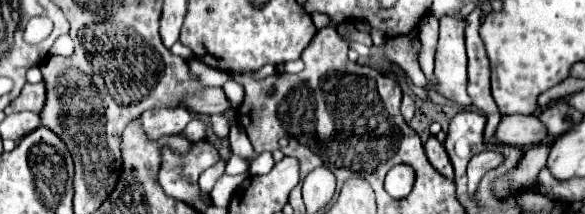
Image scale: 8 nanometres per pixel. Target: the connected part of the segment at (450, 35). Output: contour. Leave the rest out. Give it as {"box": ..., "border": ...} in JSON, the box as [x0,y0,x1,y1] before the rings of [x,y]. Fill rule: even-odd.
{"box":[428,17,472,107],"border":[[[448,17],[440,19],[440,37],[436,47],[436,67],[434,75],[440,81],[438,87],[428,85],[430,91],[444,91],[444,97],[470,107],[472,99],[466,91],[468,87],[468,59],[464,49],[464,21],[452,21]]]}

